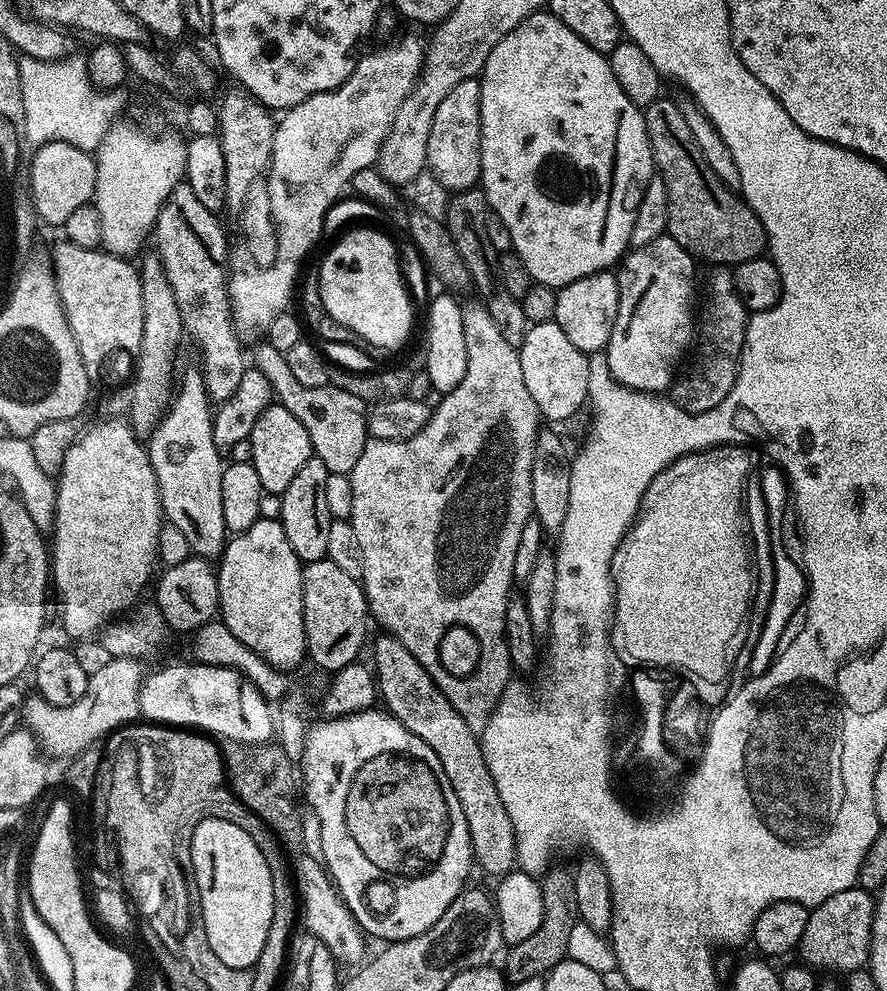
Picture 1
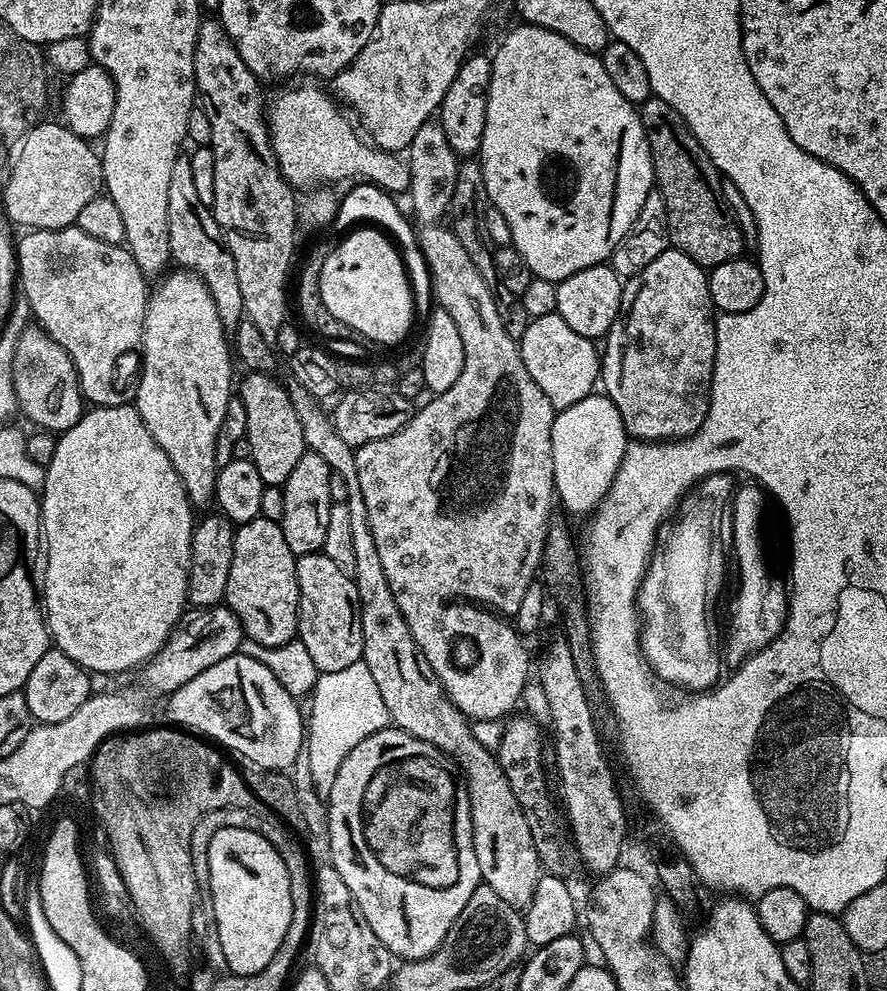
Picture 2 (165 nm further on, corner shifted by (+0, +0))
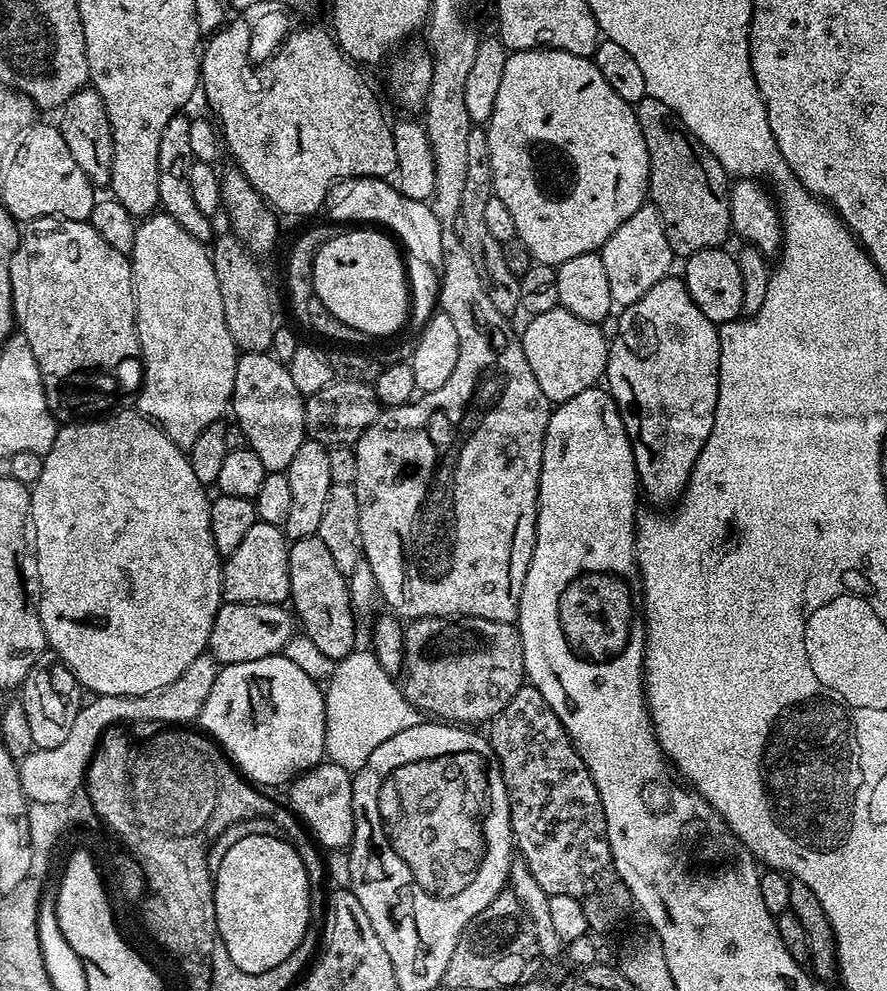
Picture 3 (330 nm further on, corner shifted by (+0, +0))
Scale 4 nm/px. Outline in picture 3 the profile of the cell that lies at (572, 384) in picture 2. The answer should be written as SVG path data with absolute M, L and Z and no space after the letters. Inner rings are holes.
M562 307L546 310L546 314L538 314L527 322L524 332L522 328L519 333L520 345L526 354L526 362L530 362L530 370L534 370L538 387L553 405L578 398L582 390L595 388L605 379L610 340L606 332L604 336L600 324L586 322Z

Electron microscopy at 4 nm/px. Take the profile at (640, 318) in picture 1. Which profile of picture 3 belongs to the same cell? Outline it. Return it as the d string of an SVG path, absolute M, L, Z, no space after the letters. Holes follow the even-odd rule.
M665 274L662 282L646 290L638 302L623 309L620 317L615 317L616 333L610 336L606 373L606 390L618 406L630 438L639 487L656 506L683 497L698 454L702 454L702 446L706 446L706 438L710 438L710 430L714 430L720 381L719 327L698 310L683 279L671 275Z

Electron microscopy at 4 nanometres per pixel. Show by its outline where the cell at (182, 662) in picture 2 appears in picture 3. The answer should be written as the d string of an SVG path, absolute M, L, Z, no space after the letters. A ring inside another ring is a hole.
M221 603L212 633L208 639L211 655L223 666L238 662L258 662L258 658L270 658L283 653L292 640L294 616L284 604L230 604Z

